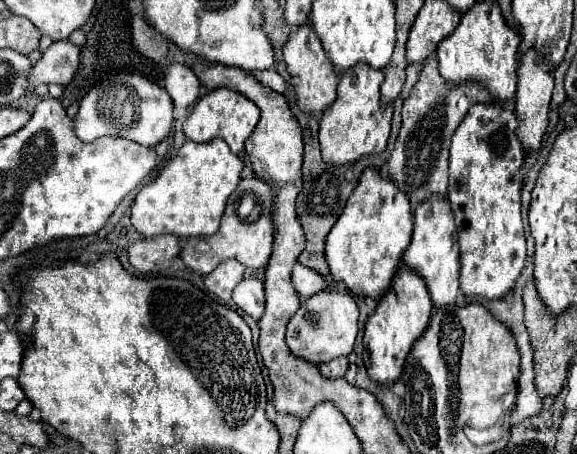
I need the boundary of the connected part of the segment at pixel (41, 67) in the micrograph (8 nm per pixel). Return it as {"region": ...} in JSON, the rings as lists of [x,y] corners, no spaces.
{"region":[[[58,41],[52,43],[46,53],[40,57],[40,61],[30,69],[30,85],[28,91],[34,91],[40,83],[58,83],[68,85],[80,65],[80,47]]]}

